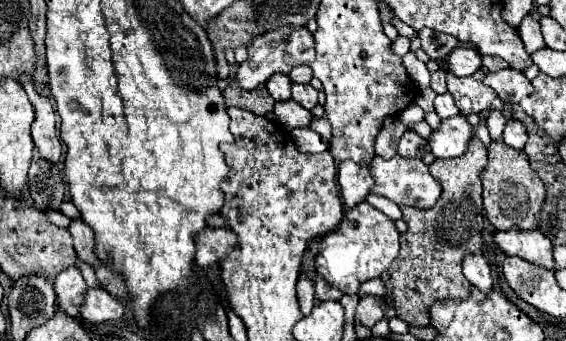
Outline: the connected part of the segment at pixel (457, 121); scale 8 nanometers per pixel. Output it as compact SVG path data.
M459 114L441 120L441 126L439 130L433 130L429 144L435 158L457 158L467 152L473 134L473 126L467 122L465 116Z

